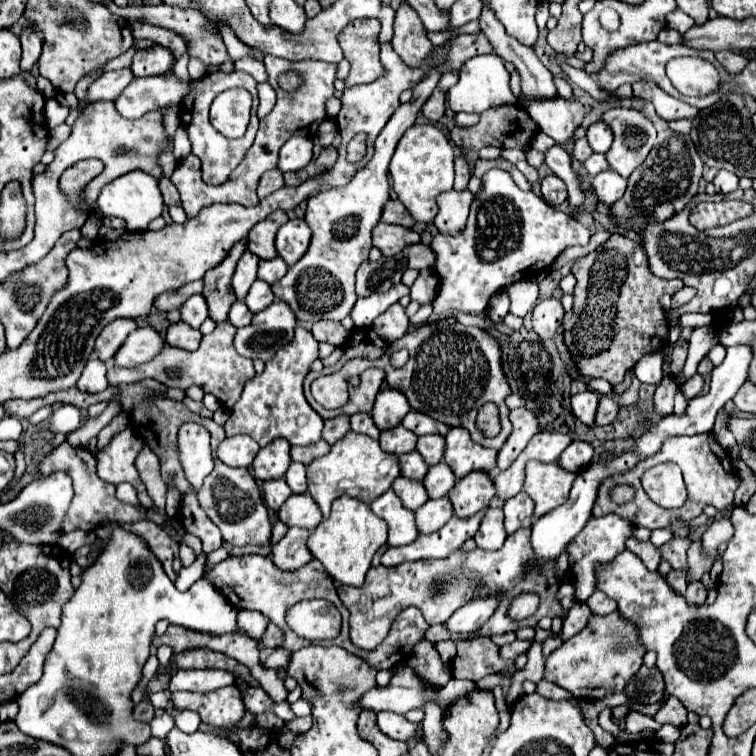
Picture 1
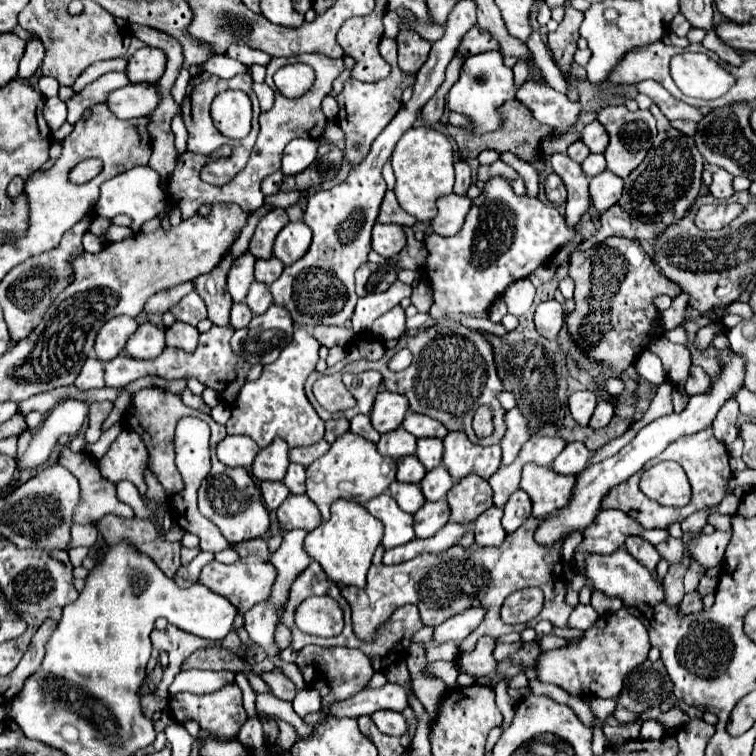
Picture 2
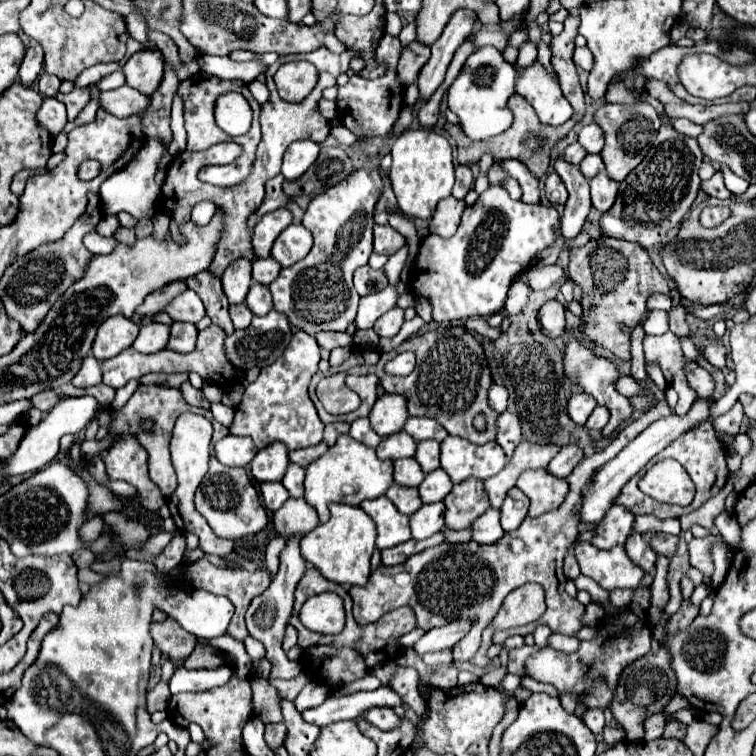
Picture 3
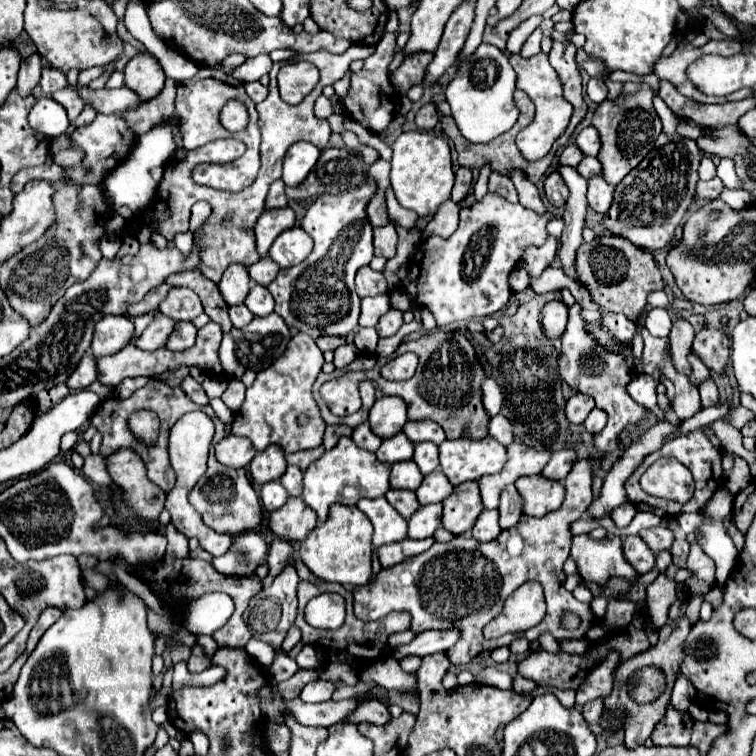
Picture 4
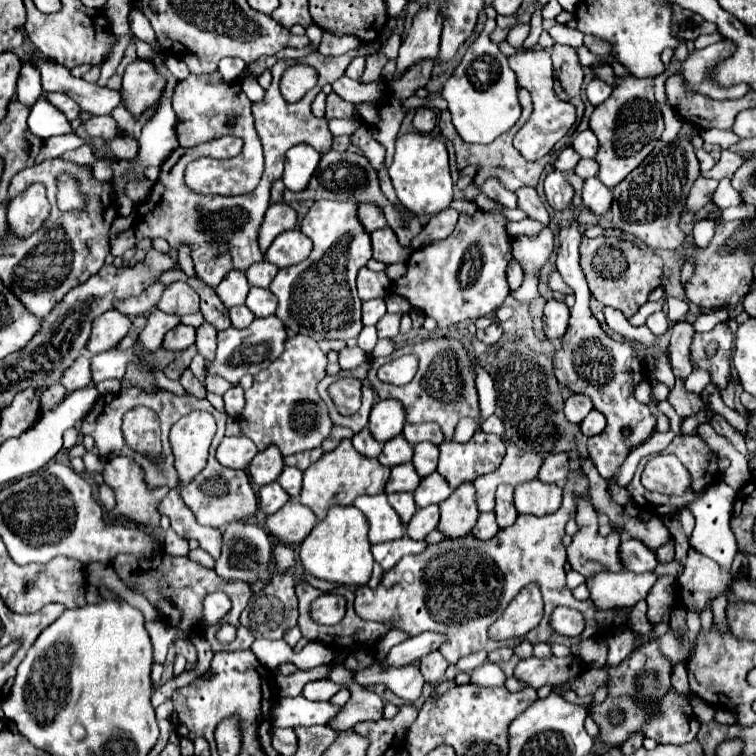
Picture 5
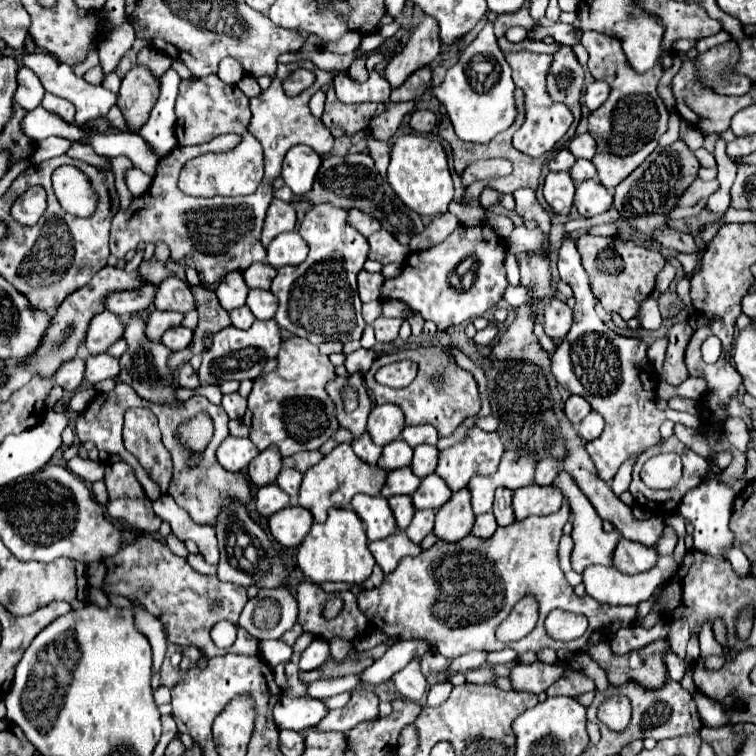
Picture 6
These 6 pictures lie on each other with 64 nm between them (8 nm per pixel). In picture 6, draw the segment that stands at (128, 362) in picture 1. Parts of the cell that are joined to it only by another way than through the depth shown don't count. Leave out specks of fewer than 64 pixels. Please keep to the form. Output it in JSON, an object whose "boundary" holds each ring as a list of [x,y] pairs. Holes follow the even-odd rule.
{"boundary":[[[154,310],[150,316],[148,316],[148,324],[146,324],[146,336],[150,340],[160,340],[162,334],[172,328],[172,326],[178,326],[182,322],[184,314],[182,312],[160,312],[160,310]]]}

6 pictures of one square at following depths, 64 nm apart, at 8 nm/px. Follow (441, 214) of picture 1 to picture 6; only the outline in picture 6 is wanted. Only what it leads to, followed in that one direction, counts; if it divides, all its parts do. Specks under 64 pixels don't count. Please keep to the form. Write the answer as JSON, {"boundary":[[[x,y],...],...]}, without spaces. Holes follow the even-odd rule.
{"boundary":[[[446,212],[446,214],[438,216],[438,218],[434,218],[432,224],[424,228],[424,232],[420,232],[420,234],[416,234],[416,236],[412,238],[410,250],[412,250],[412,252],[420,252],[420,250],[426,250],[426,248],[430,248],[430,246],[436,246],[436,244],[440,244],[442,240],[446,240],[456,228],[458,228],[456,216],[450,214],[450,212]]]}

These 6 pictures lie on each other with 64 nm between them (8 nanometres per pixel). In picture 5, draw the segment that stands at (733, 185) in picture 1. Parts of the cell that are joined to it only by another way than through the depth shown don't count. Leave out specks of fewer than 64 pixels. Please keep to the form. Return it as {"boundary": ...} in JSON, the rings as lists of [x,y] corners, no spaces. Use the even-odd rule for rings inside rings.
{"boundary":[[[698,178],[686,198],[686,206],[684,212],[698,212],[702,206],[706,206],[712,200],[712,194],[718,186],[718,180],[706,180],[706,178]]]}

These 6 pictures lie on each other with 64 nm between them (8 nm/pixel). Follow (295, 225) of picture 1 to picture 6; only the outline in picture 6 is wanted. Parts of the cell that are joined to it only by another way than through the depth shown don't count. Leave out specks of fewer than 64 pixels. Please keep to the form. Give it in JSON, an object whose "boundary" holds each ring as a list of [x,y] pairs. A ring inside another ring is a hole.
{"boundary":[[[292,230],[286,234],[276,236],[270,244],[268,244],[268,256],[266,262],[274,268],[282,268],[282,266],[296,266],[300,264],[306,254],[308,254],[308,246],[304,244],[304,238]]]}

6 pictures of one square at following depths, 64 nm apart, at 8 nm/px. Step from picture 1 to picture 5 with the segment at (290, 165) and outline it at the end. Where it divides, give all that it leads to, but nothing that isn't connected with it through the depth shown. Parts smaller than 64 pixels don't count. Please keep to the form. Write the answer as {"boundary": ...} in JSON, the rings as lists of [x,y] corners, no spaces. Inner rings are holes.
{"boundary":[[[306,144],[292,146],[286,152],[286,164],[282,174],[286,188],[290,188],[292,192],[306,190],[318,162],[320,162],[320,154],[312,146],[306,146]]]}

